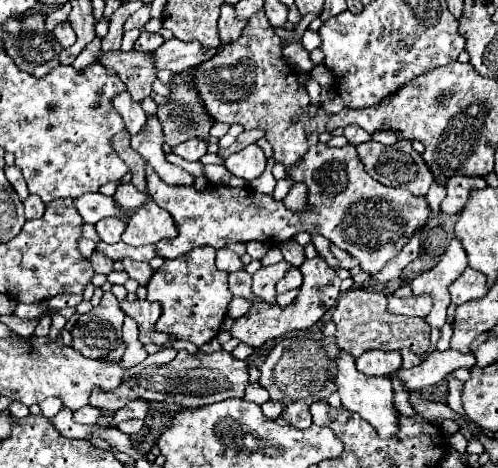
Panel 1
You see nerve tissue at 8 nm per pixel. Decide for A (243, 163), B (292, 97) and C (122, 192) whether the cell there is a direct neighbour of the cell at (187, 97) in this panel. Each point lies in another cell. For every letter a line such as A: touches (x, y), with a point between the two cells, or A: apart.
A: apart
B: touches (198, 96)
C: apart

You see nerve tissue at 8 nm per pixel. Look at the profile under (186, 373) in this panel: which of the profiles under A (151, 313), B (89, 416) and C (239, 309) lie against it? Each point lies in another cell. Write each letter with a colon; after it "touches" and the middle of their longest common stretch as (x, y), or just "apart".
A: apart
B: touches (95, 407)
C: apart

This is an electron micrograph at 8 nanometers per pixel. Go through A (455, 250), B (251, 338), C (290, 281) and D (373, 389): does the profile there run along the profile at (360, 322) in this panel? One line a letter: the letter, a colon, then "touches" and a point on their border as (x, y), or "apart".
A: touches (427, 323)
B: touches (337, 300)
C: apart
D: touches (349, 352)

